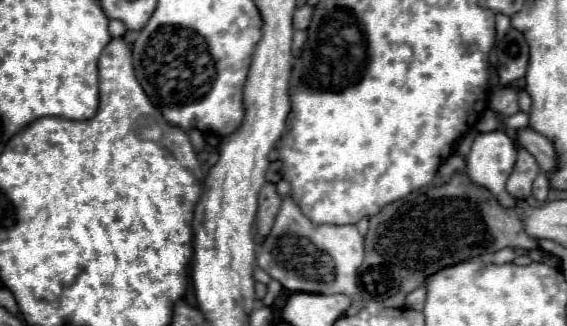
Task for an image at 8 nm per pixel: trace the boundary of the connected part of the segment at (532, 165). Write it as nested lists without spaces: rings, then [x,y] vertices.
[[[519,148],[517,162],[507,180],[507,192],[515,198],[531,196],[531,186],[533,186],[533,180],[537,178],[537,174],[539,174],[539,166],[537,166],[535,158],[525,148]]]

